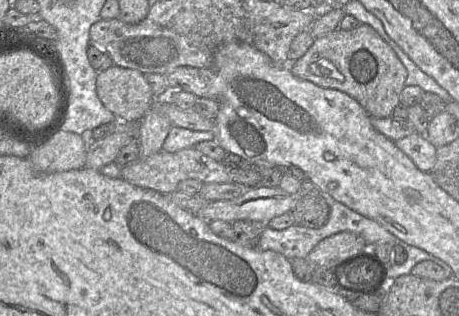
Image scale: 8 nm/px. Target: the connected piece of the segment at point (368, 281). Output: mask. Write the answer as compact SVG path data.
M365 257L336 269L335 275L338 288L371 292L381 284L383 268L378 261Z

